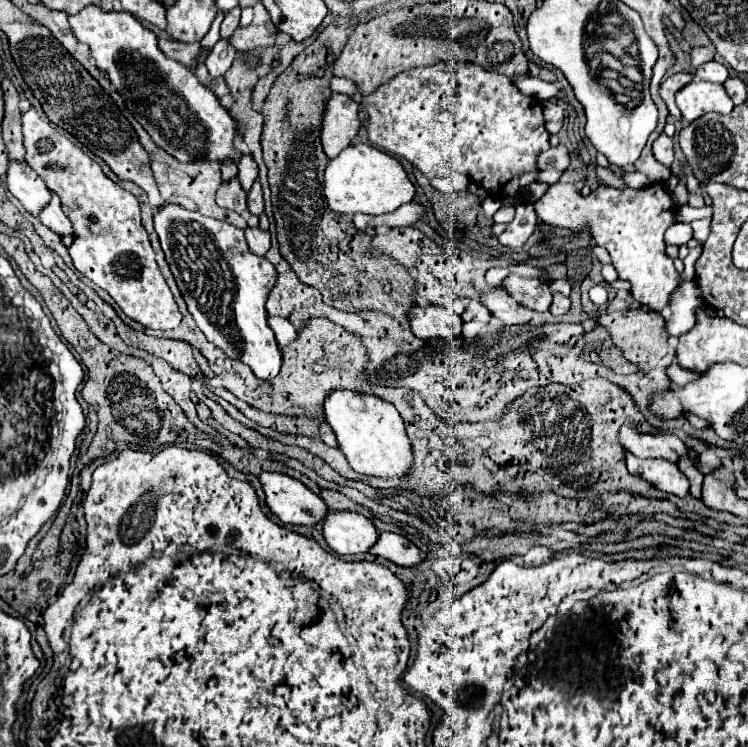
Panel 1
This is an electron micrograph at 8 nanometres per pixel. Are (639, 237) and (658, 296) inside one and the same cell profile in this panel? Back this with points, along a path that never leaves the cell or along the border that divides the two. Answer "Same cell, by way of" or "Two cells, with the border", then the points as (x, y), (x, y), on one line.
Same cell, by way of (648, 278)

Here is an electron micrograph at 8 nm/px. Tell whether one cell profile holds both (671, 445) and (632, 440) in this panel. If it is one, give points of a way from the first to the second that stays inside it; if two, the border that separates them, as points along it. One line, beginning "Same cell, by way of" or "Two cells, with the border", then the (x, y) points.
Same cell, by way of (653, 443)

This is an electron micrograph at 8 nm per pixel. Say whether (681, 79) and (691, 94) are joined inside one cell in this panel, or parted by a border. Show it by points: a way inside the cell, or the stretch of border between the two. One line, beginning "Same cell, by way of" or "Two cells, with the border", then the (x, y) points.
Two cells, with the border (682, 122), (682, 114), (679, 108), (677, 108), (676, 95), (681, 88), (684, 88), (694, 79)

